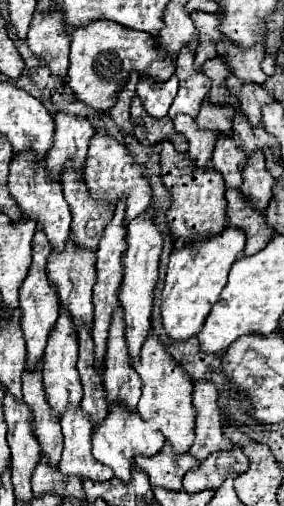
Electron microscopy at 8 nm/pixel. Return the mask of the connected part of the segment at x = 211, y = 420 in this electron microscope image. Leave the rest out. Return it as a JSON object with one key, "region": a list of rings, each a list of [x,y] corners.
{"region":[[[210,382],[194,384],[194,408],[196,408],[196,440],[190,448],[190,456],[198,462],[206,460],[210,454],[226,448],[226,438],[222,432],[222,416],[216,406],[218,392]]]}

